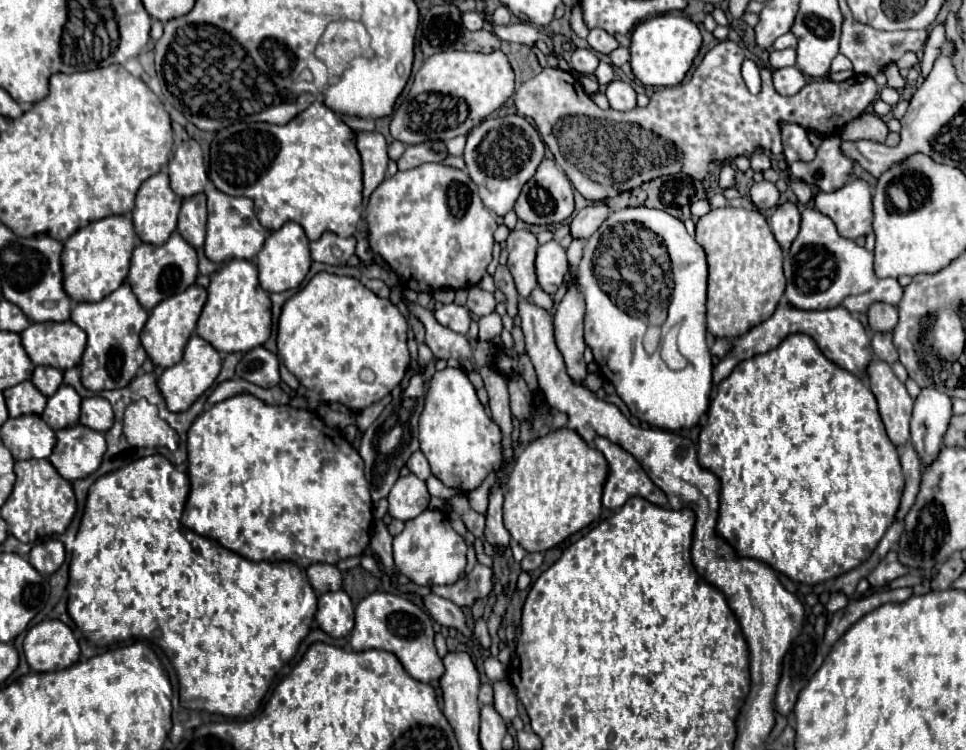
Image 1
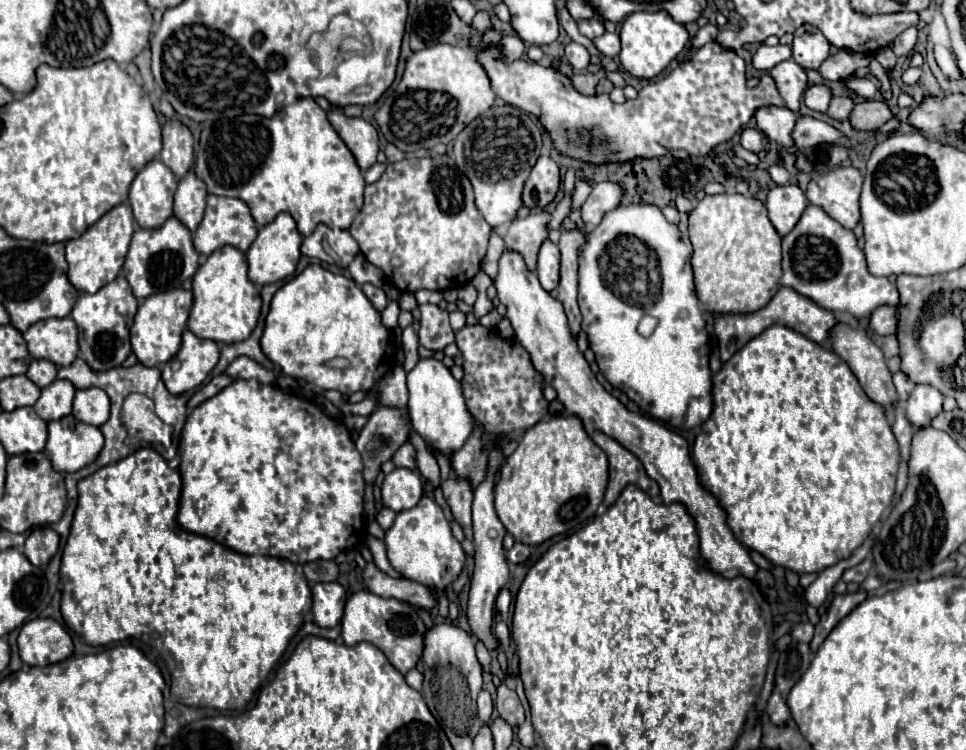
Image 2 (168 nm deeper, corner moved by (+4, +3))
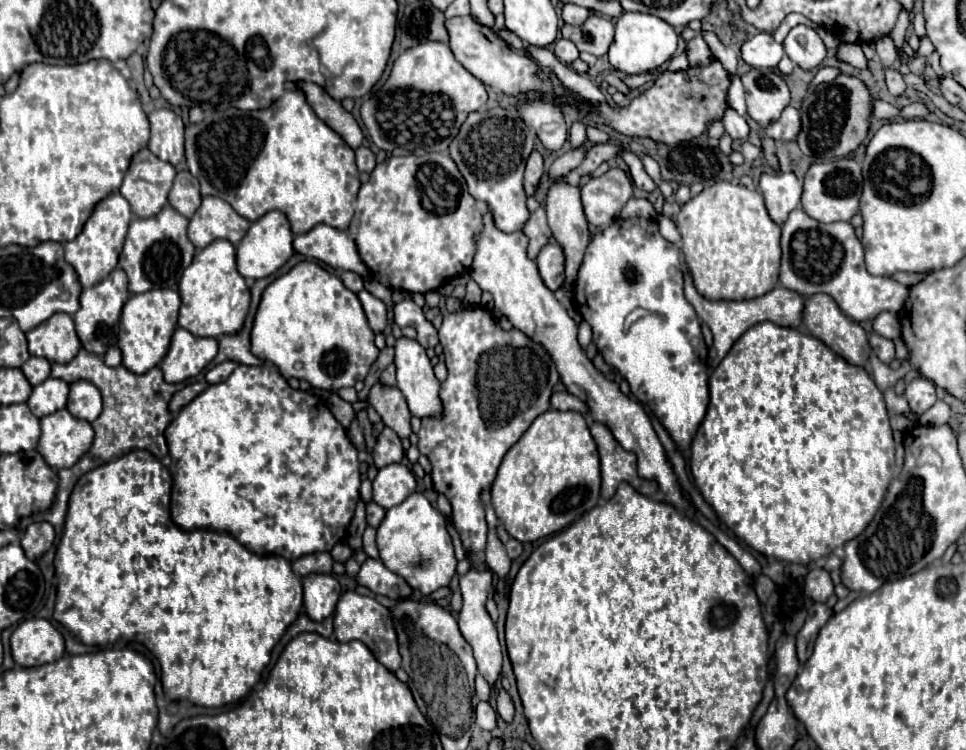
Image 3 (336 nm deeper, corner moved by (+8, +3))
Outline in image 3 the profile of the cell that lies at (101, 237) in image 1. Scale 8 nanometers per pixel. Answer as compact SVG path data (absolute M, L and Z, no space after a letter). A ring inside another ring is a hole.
M111 192L107 198L99 200L99 204L93 208L81 234L75 240L65 244L65 260L77 270L83 288L91 288L99 284L117 266L117 258L121 254L131 218L133 218L133 212L129 202L119 192Z

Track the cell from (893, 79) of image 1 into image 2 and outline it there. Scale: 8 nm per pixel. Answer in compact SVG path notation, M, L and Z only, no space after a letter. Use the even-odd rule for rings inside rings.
M883 48L883 50L879 50L877 54L875 54L875 60L879 60L879 64L885 68L885 70L893 70L895 68L895 64L897 64L897 56L889 50L889 48Z

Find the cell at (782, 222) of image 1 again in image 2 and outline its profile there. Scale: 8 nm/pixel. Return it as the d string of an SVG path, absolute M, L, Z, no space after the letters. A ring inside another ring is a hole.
M795 184L775 186L769 190L765 206L769 212L769 220L779 232L779 236L787 236L799 222L807 206L807 198L801 192L801 188Z

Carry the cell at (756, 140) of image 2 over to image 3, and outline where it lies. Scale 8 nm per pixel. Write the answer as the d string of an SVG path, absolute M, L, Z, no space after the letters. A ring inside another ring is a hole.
M727 108L723 118L721 118L727 134L731 138L739 138L739 140L747 140L749 136L749 126L747 126L747 120L743 116L739 116L733 108Z

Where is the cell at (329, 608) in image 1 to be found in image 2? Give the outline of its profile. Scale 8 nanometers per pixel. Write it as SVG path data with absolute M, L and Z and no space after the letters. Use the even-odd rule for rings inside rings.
M321 582L313 586L313 616L321 628L333 628L343 618L345 590L339 582Z

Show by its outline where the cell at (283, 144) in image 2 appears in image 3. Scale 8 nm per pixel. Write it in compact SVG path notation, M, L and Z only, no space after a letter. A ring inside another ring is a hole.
M287 90L263 110L245 112L229 108L225 112L209 114L199 124L189 124L185 128L185 158L189 172L201 184L203 196L217 196L229 202L237 214L251 222L259 220L269 210L279 210L289 218L293 234L305 234L315 224L347 230L355 212L353 202L361 184L353 148L317 118L303 94L293 90Z

